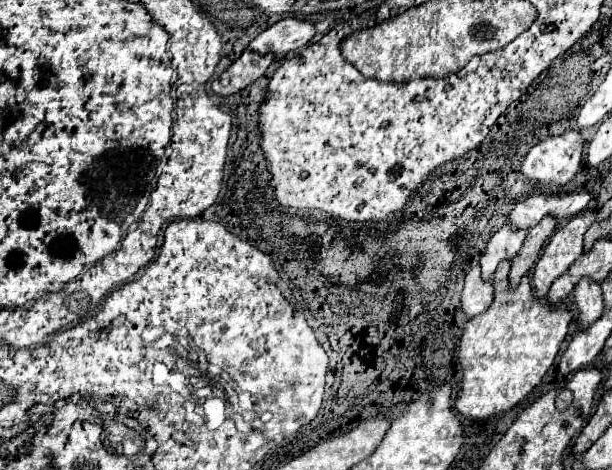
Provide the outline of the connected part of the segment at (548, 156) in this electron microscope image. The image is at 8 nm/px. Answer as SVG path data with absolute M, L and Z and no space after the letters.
M577 131L549 137L529 149L521 165L521 173L531 181L565 185L581 167L583 137Z

